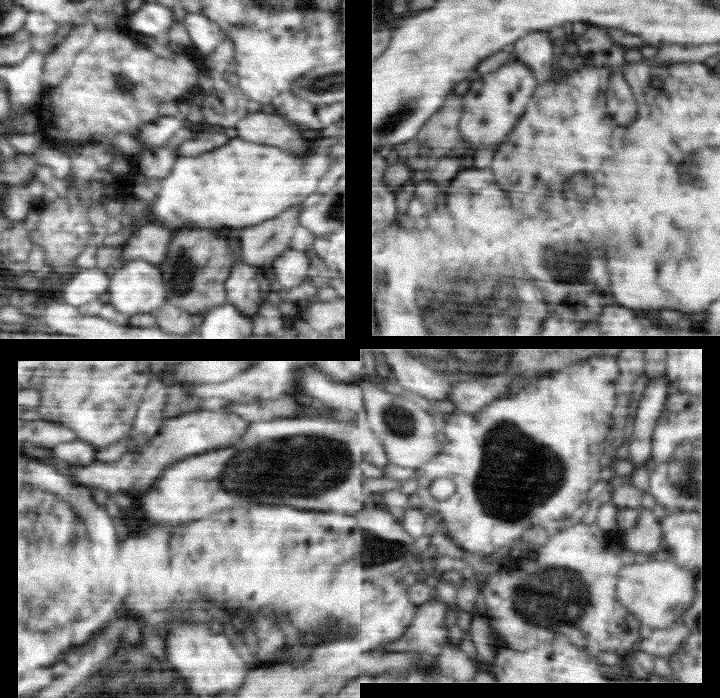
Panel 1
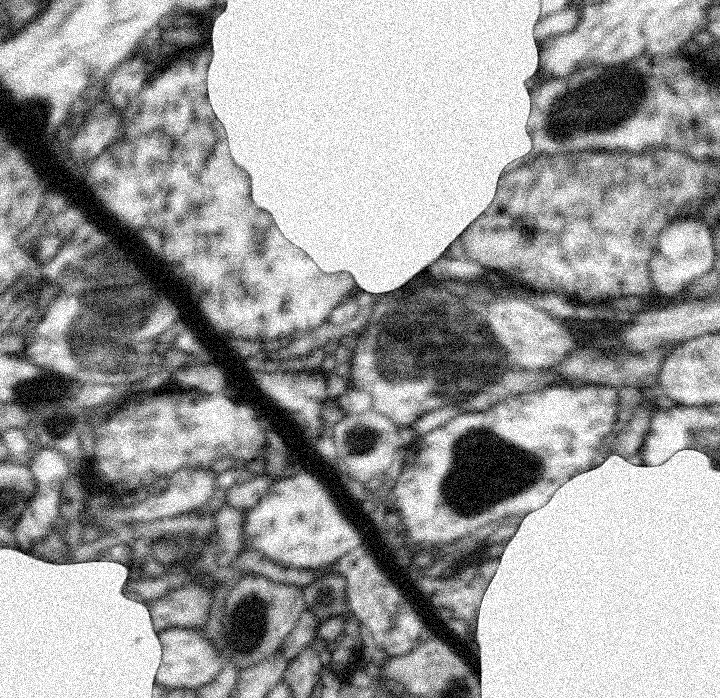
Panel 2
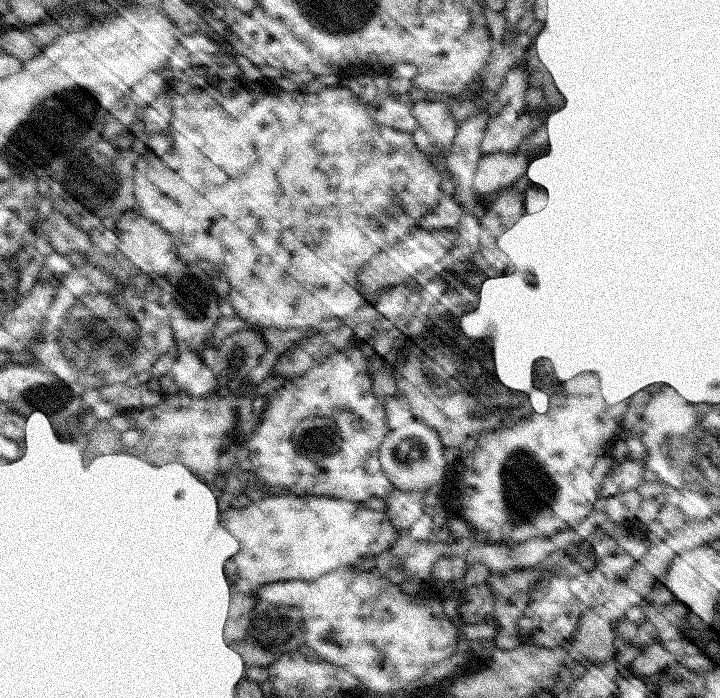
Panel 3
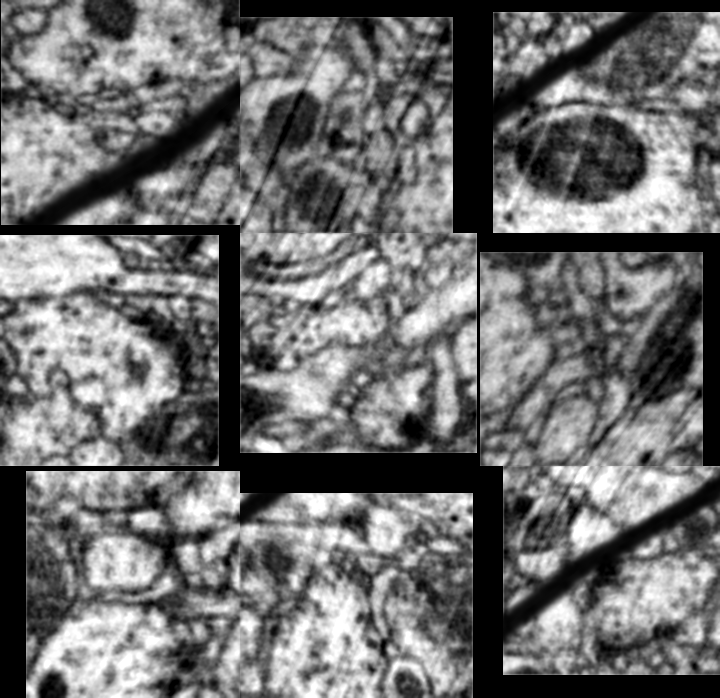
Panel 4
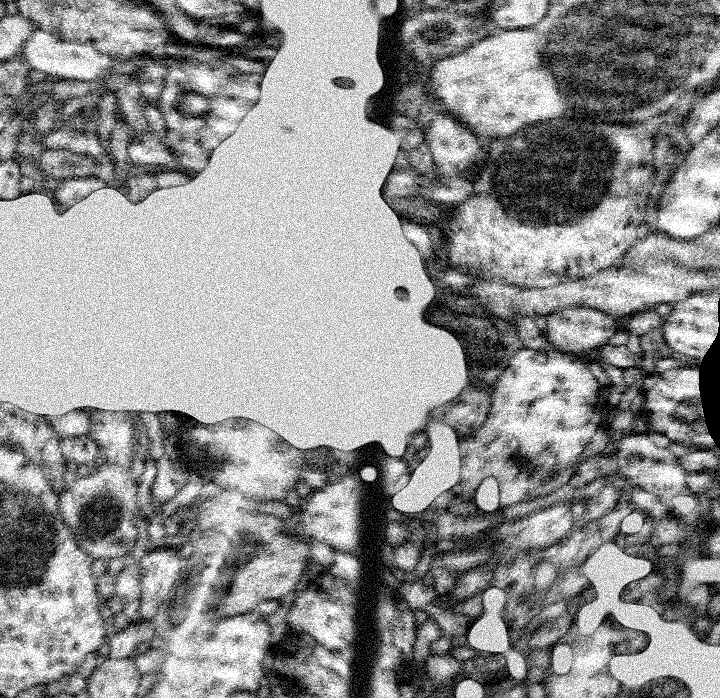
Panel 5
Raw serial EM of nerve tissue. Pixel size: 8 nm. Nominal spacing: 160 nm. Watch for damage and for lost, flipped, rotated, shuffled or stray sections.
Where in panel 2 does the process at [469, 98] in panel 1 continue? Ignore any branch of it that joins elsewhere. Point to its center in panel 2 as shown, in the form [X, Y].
[99, 130]

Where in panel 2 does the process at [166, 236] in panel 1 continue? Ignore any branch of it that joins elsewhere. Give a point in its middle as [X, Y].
[187, 608]

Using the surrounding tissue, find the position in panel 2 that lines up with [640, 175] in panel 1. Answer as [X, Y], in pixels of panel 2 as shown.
[238, 200]

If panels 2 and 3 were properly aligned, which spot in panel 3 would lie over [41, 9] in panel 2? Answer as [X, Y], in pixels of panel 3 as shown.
[76, 19]

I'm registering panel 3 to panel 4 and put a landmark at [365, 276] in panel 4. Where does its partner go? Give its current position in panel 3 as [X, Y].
[611, 508]

